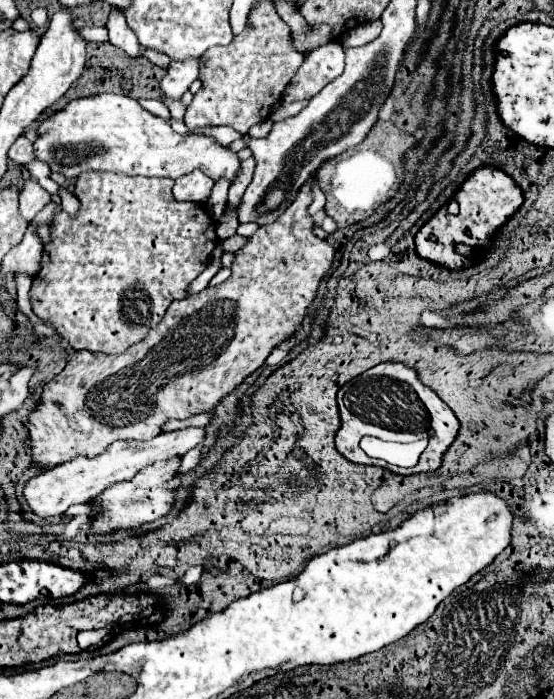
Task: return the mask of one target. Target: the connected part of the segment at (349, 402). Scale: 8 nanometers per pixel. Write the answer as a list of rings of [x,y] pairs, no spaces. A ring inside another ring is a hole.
[[[379,363],[377,367],[353,377],[339,389],[337,403],[341,415],[341,427],[335,437],[337,451],[353,463],[377,467],[385,465],[385,461],[373,461],[373,457],[365,457],[365,453],[357,449],[357,437],[361,437],[361,433],[369,433],[373,425],[377,425],[377,429],[393,429],[393,433],[417,433],[417,437],[425,437],[429,441],[425,453],[419,457],[419,463],[413,469],[401,469],[401,475],[435,471],[459,431],[459,421],[451,409],[437,397],[435,391],[419,381],[413,369],[403,363]]]

